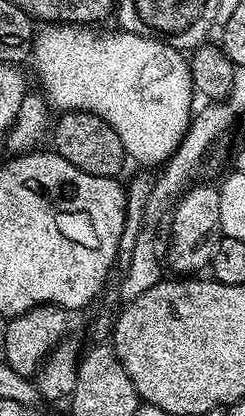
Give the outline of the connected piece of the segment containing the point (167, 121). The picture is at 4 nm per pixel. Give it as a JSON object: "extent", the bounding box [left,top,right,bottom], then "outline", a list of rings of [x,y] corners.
{"extent":[33,24,197,166],"outline":[[[69,24],[44,28],[47,29],[40,36],[38,33],[34,37],[33,61],[35,60],[35,68],[39,71],[39,80],[43,83],[41,92],[48,105],[52,109],[59,108],[60,113],[88,112],[105,120],[109,126],[113,126],[113,130],[117,130],[117,138],[121,138],[128,157],[132,161],[135,159],[141,164],[139,166],[166,164],[191,124],[191,99],[196,99],[197,96],[192,87],[188,57],[180,49],[153,36],[122,30],[115,30],[115,33],[95,32],[99,30],[91,26]]]}

